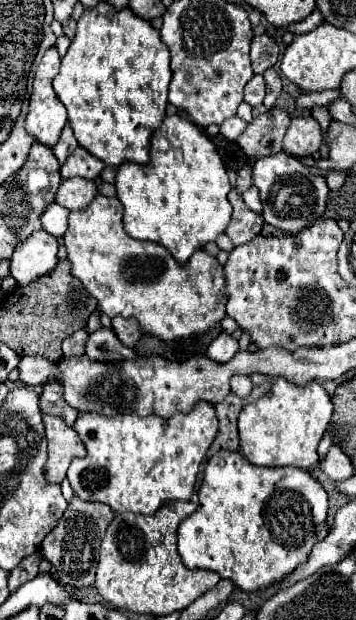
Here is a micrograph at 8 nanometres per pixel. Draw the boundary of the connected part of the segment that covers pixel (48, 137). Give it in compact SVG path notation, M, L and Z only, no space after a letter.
M49 47L43 55L35 79L33 93L29 99L29 113L25 121L25 129L43 145L53 147L67 123L67 111L59 97L55 95L51 81L59 73L61 57L55 47Z

